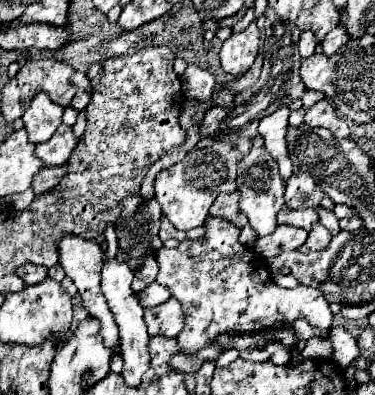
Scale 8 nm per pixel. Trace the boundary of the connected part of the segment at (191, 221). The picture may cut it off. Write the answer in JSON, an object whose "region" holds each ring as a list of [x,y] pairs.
{"region":[[[245,136],[217,142],[211,138],[201,138],[197,146],[179,164],[157,174],[155,200],[161,204],[163,214],[177,230],[187,232],[197,226],[203,226],[215,198],[223,192],[233,192],[237,188],[235,186],[237,164],[249,152],[249,148],[251,140]]]}

